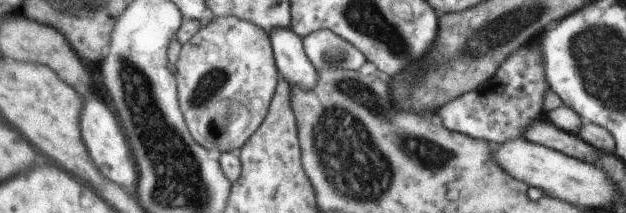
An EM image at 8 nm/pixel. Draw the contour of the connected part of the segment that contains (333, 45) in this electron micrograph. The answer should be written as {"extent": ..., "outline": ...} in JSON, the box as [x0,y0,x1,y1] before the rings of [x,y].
{"extent":[302,29,366,71],"outline":[[[321,29],[304,36],[302,47],[316,71],[329,67],[357,71],[366,61],[362,52],[329,29]]]}

